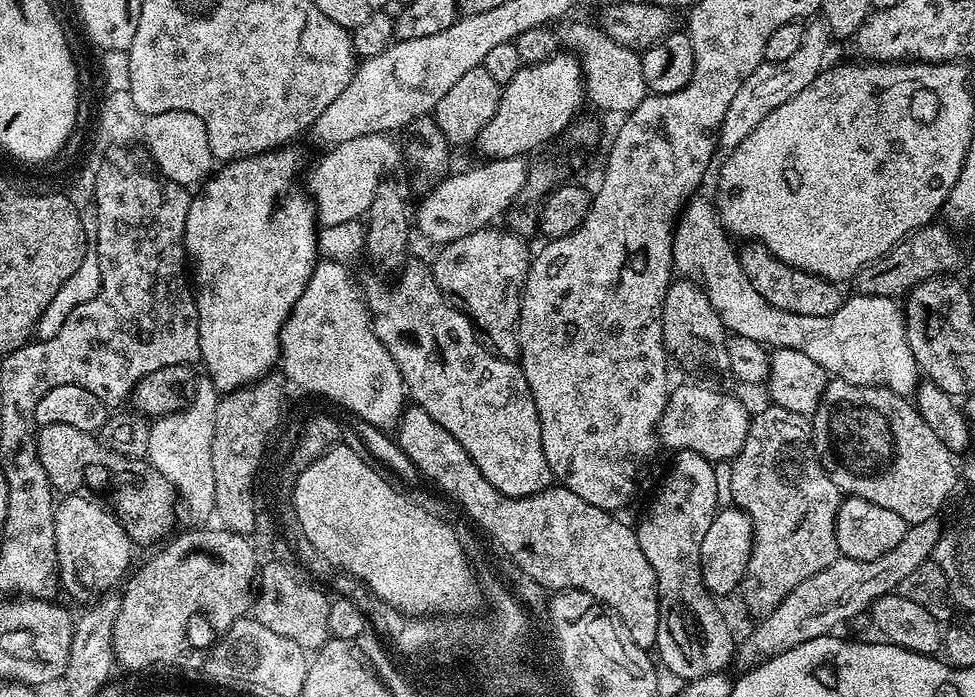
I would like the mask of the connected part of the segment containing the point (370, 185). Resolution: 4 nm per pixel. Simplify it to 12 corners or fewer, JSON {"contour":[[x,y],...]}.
{"contour":[[379,132],[327,149],[310,195],[323,227],[360,220],[402,148]]}

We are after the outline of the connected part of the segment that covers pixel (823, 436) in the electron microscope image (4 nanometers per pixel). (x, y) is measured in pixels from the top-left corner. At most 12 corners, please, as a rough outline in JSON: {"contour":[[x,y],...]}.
{"contour":[[829,379],[810,423],[841,493],[910,526],[958,464],[911,399]]}

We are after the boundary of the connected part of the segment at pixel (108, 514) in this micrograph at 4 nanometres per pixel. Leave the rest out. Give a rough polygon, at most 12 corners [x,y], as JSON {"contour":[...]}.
{"contour":[[65,495],[52,517],[59,587],[92,602],[129,575],[113,509]]}

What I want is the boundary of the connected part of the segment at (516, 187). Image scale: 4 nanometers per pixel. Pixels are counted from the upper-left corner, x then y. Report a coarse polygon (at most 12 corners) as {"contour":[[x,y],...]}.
{"contour":[[523,156],[443,177],[414,208],[436,246],[487,228],[525,191]]}

